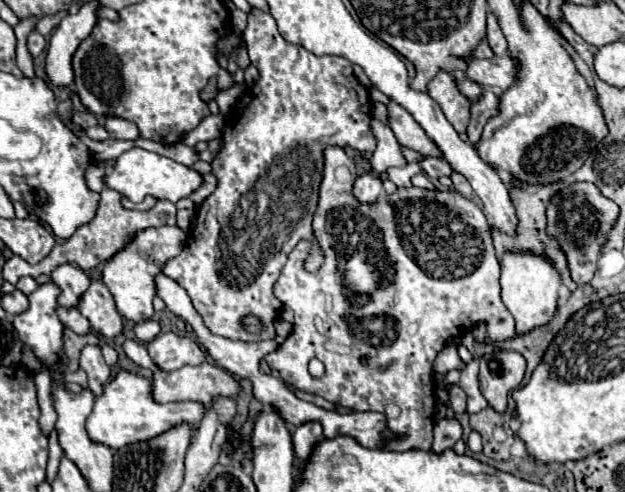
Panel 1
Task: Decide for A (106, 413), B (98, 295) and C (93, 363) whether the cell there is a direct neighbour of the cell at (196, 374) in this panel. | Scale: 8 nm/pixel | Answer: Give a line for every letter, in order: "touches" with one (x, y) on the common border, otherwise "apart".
A: touches (154, 397)
B: apart
C: apart

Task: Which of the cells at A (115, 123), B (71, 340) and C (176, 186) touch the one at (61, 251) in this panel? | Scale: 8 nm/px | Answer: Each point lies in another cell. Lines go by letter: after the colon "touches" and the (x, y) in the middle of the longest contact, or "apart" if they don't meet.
A: apart
B: apart
C: touches (115, 190)

